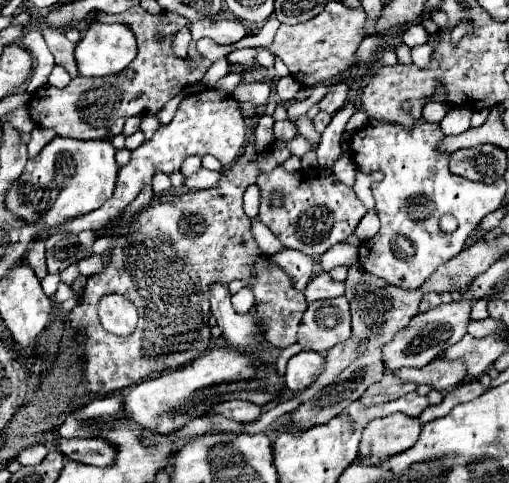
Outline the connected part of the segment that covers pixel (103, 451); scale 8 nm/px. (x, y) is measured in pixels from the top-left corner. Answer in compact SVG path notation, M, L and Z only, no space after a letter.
M60 438L56 450L74 462L90 466L110 466L116 458L116 448L100 438Z

